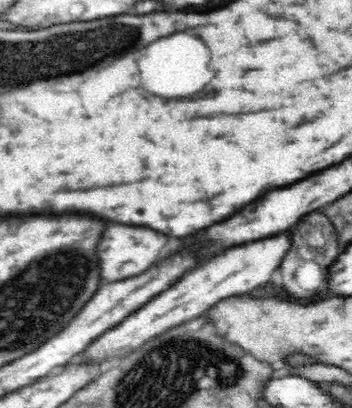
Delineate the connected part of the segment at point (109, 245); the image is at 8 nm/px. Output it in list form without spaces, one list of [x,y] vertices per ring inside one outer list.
[[[107,225],[101,241],[97,243],[97,255],[101,265],[101,277],[107,281],[117,281],[123,277],[133,277],[149,267],[153,267],[161,251],[167,247],[169,239],[163,237],[163,233],[155,233],[145,227],[129,227],[129,225]]]

